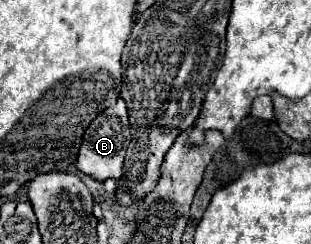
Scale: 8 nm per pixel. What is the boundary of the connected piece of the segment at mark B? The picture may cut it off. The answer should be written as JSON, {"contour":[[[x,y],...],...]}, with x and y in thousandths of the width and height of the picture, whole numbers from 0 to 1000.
{"contour":[[[379,406],[367,439],[328,455],[277,529],[270,578],[244,652],[244,693],[289,717],[296,734],[334,750],[341,734],[386,734],[392,725],[392,668],[405,643],[405,611],[418,594],[418,512],[412,512],[412,455],[399,406]]]}

